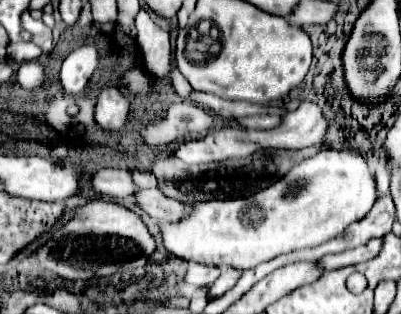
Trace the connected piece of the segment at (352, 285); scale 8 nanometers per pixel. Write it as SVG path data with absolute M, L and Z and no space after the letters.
M354 273L347 280L347 287L353 293L362 292L366 286L366 278L361 273Z

